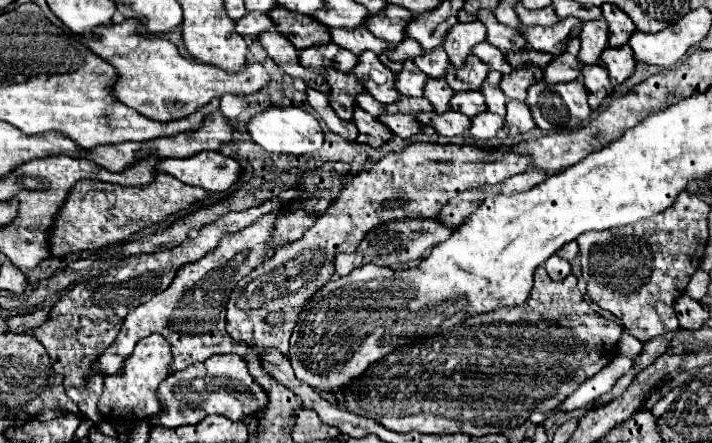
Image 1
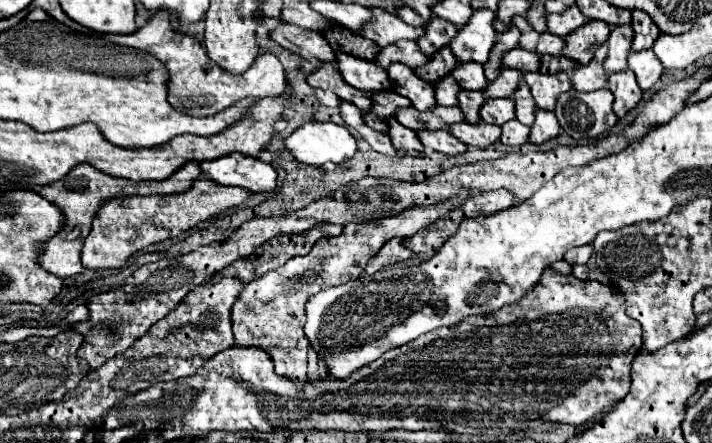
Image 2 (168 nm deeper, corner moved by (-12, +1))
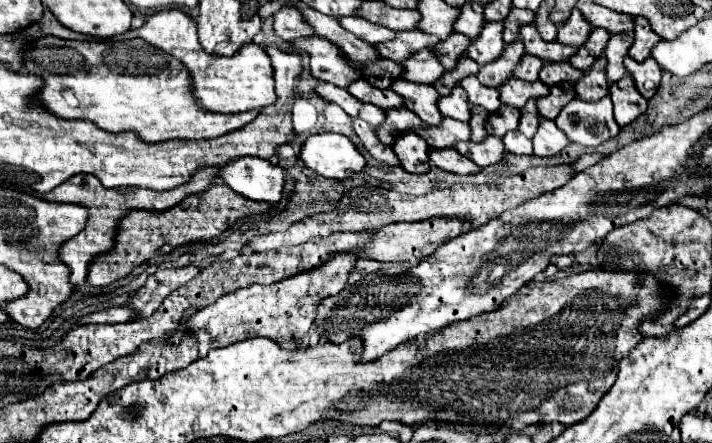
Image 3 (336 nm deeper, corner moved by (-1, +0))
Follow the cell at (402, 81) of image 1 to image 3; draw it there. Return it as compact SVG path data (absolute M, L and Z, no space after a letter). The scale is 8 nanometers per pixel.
M455 86L451 96L439 98L439 110L441 110L441 114L445 114L449 118L455 118L455 120L461 120L461 122L469 122L471 104L469 104L469 100L465 96L465 90L461 86Z

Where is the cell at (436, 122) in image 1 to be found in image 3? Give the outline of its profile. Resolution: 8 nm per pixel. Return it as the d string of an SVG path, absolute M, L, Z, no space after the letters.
M487 136L485 142L475 144L475 142L461 142L455 146L455 150L463 156L467 156L469 160L477 162L477 166L485 168L491 164L497 164L505 158L505 146L503 140L497 136Z

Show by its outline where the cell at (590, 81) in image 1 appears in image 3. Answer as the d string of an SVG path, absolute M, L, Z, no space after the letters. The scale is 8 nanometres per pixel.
M627 74L623 80L611 86L611 100L615 104L615 120L623 128L637 120L647 110L647 100L637 92L633 78Z

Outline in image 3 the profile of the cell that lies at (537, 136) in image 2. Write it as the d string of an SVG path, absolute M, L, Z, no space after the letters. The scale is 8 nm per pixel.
M541 120L537 134L533 136L533 148L537 156L549 158L559 154L569 144L569 138L557 128L553 120Z

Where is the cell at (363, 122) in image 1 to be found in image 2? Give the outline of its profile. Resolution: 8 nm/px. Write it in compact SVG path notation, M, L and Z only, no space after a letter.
M394 117L388 119L388 137L392 141L392 147L396 149L396 155L424 155L424 147L416 133L404 125L400 125Z

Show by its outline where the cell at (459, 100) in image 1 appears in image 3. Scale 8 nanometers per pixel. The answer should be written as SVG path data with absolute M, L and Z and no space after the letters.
M501 106L499 112L489 114L487 118L487 132L493 136L503 138L505 132L517 130L517 120L521 118L519 108L509 108L509 106Z

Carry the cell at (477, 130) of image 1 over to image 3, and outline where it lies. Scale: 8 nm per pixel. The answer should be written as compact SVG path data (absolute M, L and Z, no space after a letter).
M507 132L503 138L503 144L507 148L507 152L511 154L527 154L533 156L533 144L529 138L521 136L521 132Z

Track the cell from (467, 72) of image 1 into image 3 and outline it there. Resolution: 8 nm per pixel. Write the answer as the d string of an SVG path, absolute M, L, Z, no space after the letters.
M511 78L507 84L503 84L499 88L499 94L501 94L501 102L503 104L509 104L509 106L515 106L515 108L523 108L527 100L537 100L541 96L547 96L549 94L549 86L541 84L539 80L537 82L525 82L525 80L517 80L517 78Z

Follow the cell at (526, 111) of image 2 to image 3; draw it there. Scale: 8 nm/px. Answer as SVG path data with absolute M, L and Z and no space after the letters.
M529 100L529 104L525 104L521 108L521 120L519 120L519 130L527 136L533 138L537 132L537 124L541 122L541 114L537 112L537 104L533 100Z

